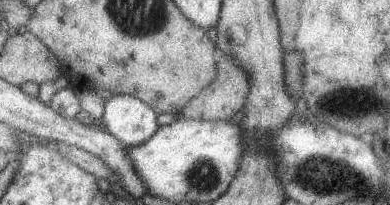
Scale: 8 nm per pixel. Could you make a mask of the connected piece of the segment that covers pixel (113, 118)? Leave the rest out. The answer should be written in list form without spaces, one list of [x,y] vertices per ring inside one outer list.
[[[117,95],[105,102],[105,116],[101,123],[102,126],[116,136],[126,147],[140,146],[146,144],[156,132],[160,131],[160,124],[158,124],[157,113],[152,106],[143,102],[141,99],[135,98],[131,95]]]

